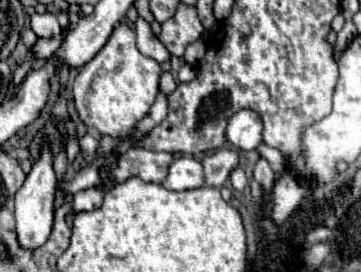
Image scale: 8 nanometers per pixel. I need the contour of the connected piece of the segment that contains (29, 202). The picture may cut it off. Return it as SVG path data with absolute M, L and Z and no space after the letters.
M44 151L40 161L34 163L32 171L28 173L24 185L16 193L16 235L18 243L24 249L38 249L42 247L52 231L54 223L54 193L56 193L56 175L52 169L54 155L50 151Z

